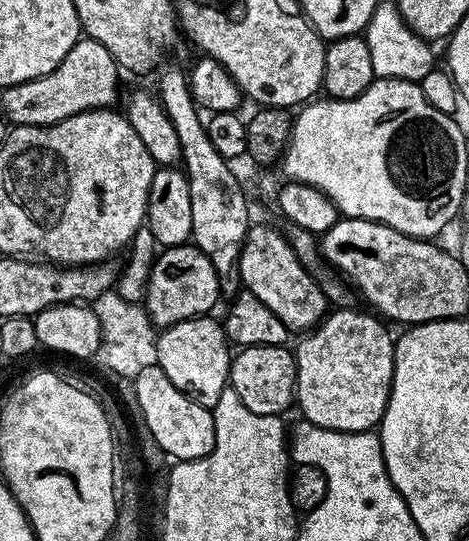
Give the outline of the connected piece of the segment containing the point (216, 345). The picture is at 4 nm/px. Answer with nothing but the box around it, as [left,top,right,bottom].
[156,316,233,408]

